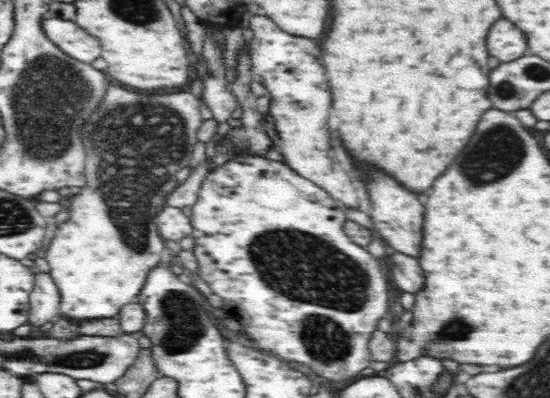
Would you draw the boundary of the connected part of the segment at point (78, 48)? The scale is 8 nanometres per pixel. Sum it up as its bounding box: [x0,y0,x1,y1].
[42,18,101,64]

